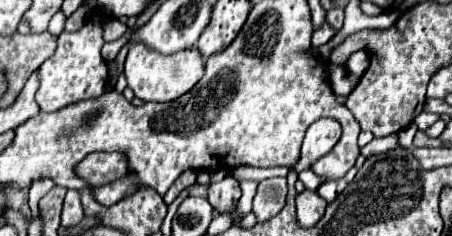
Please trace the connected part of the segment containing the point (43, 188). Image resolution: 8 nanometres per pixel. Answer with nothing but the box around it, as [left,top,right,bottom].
[28,178,55,217]

